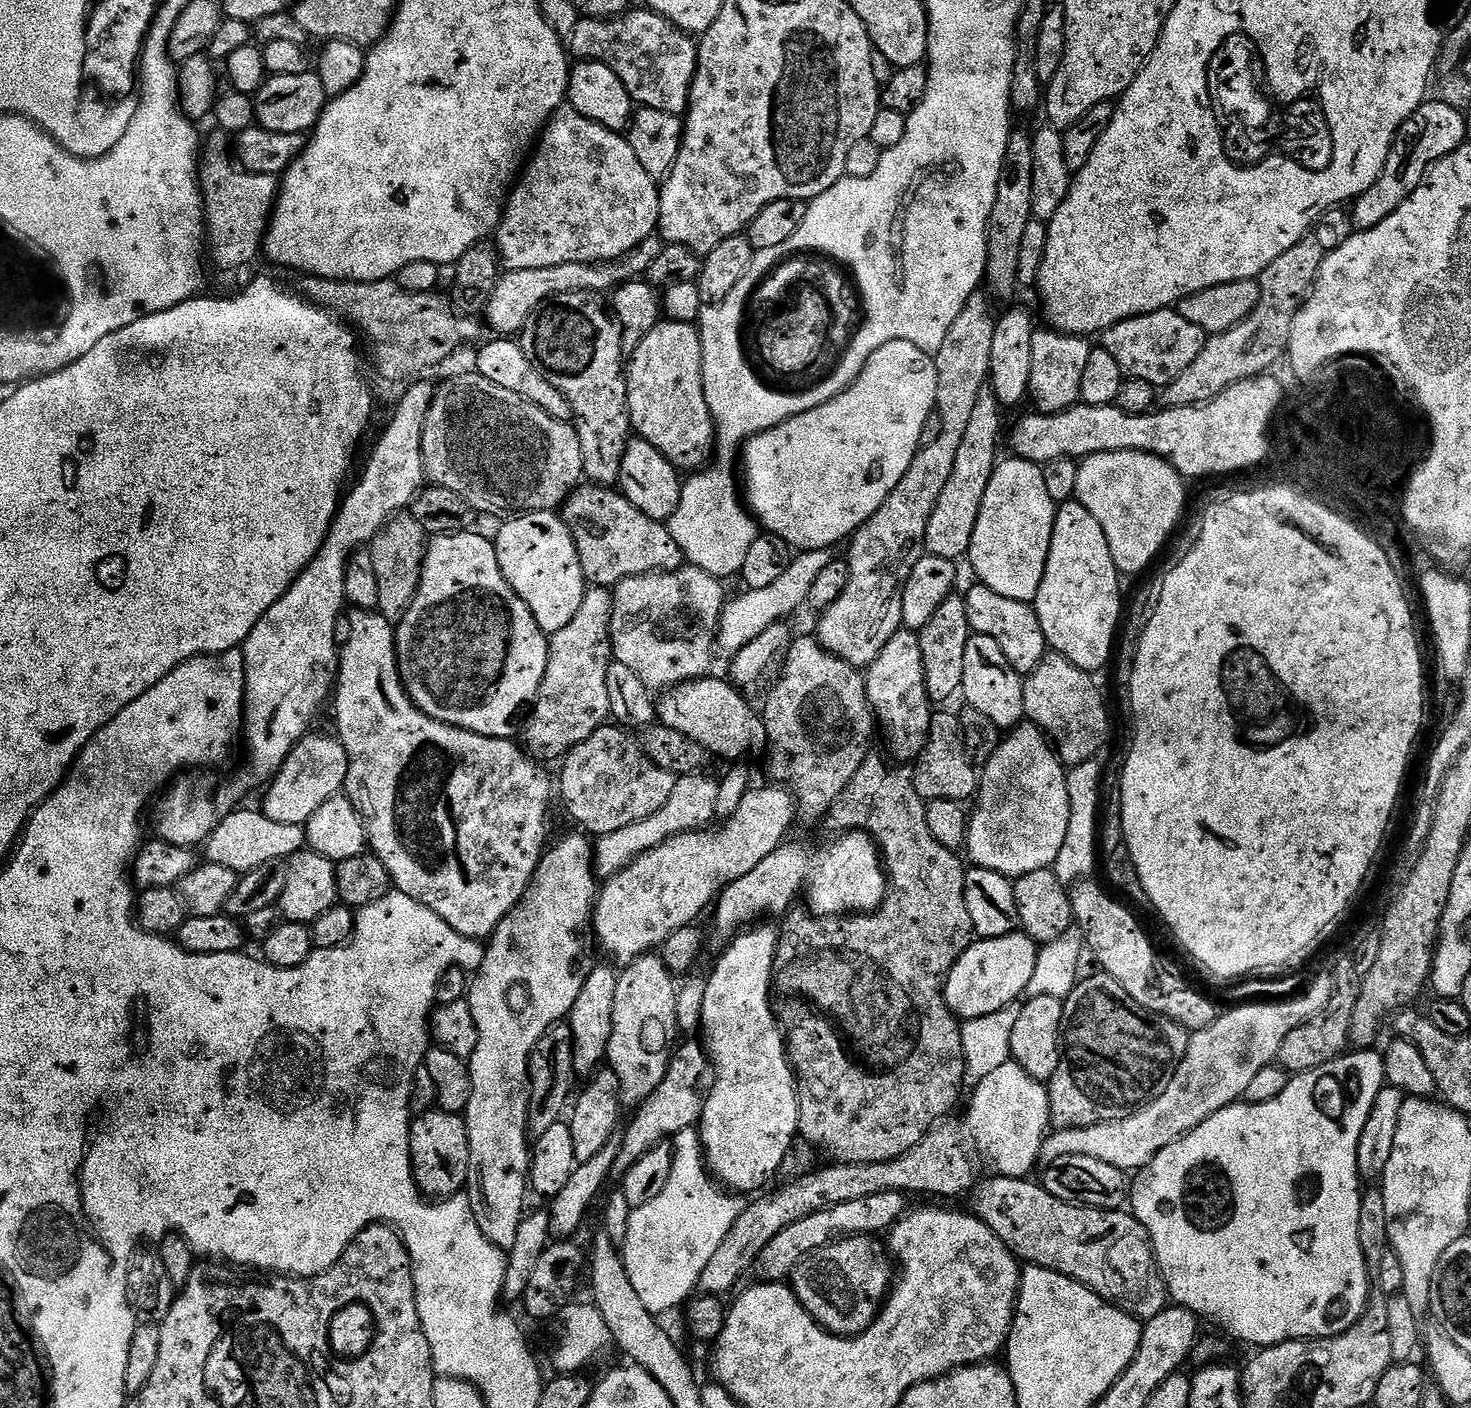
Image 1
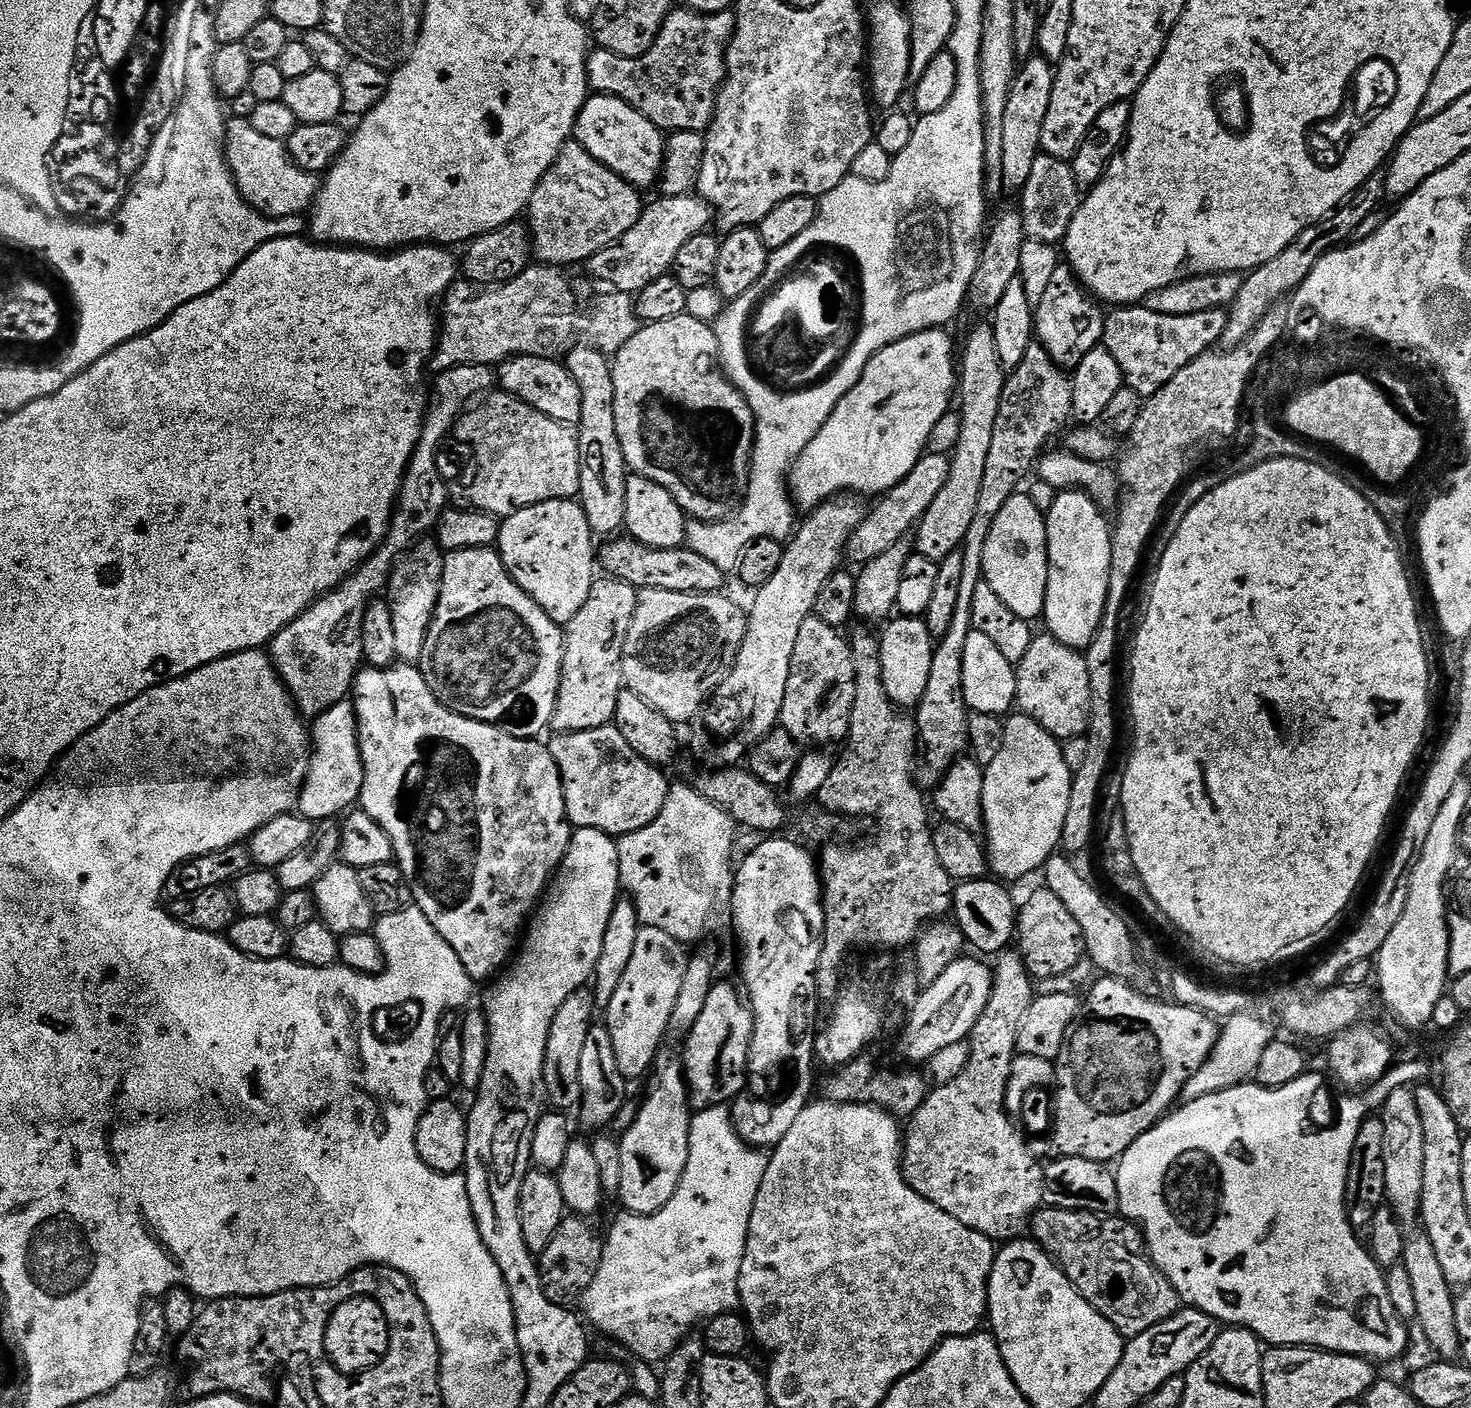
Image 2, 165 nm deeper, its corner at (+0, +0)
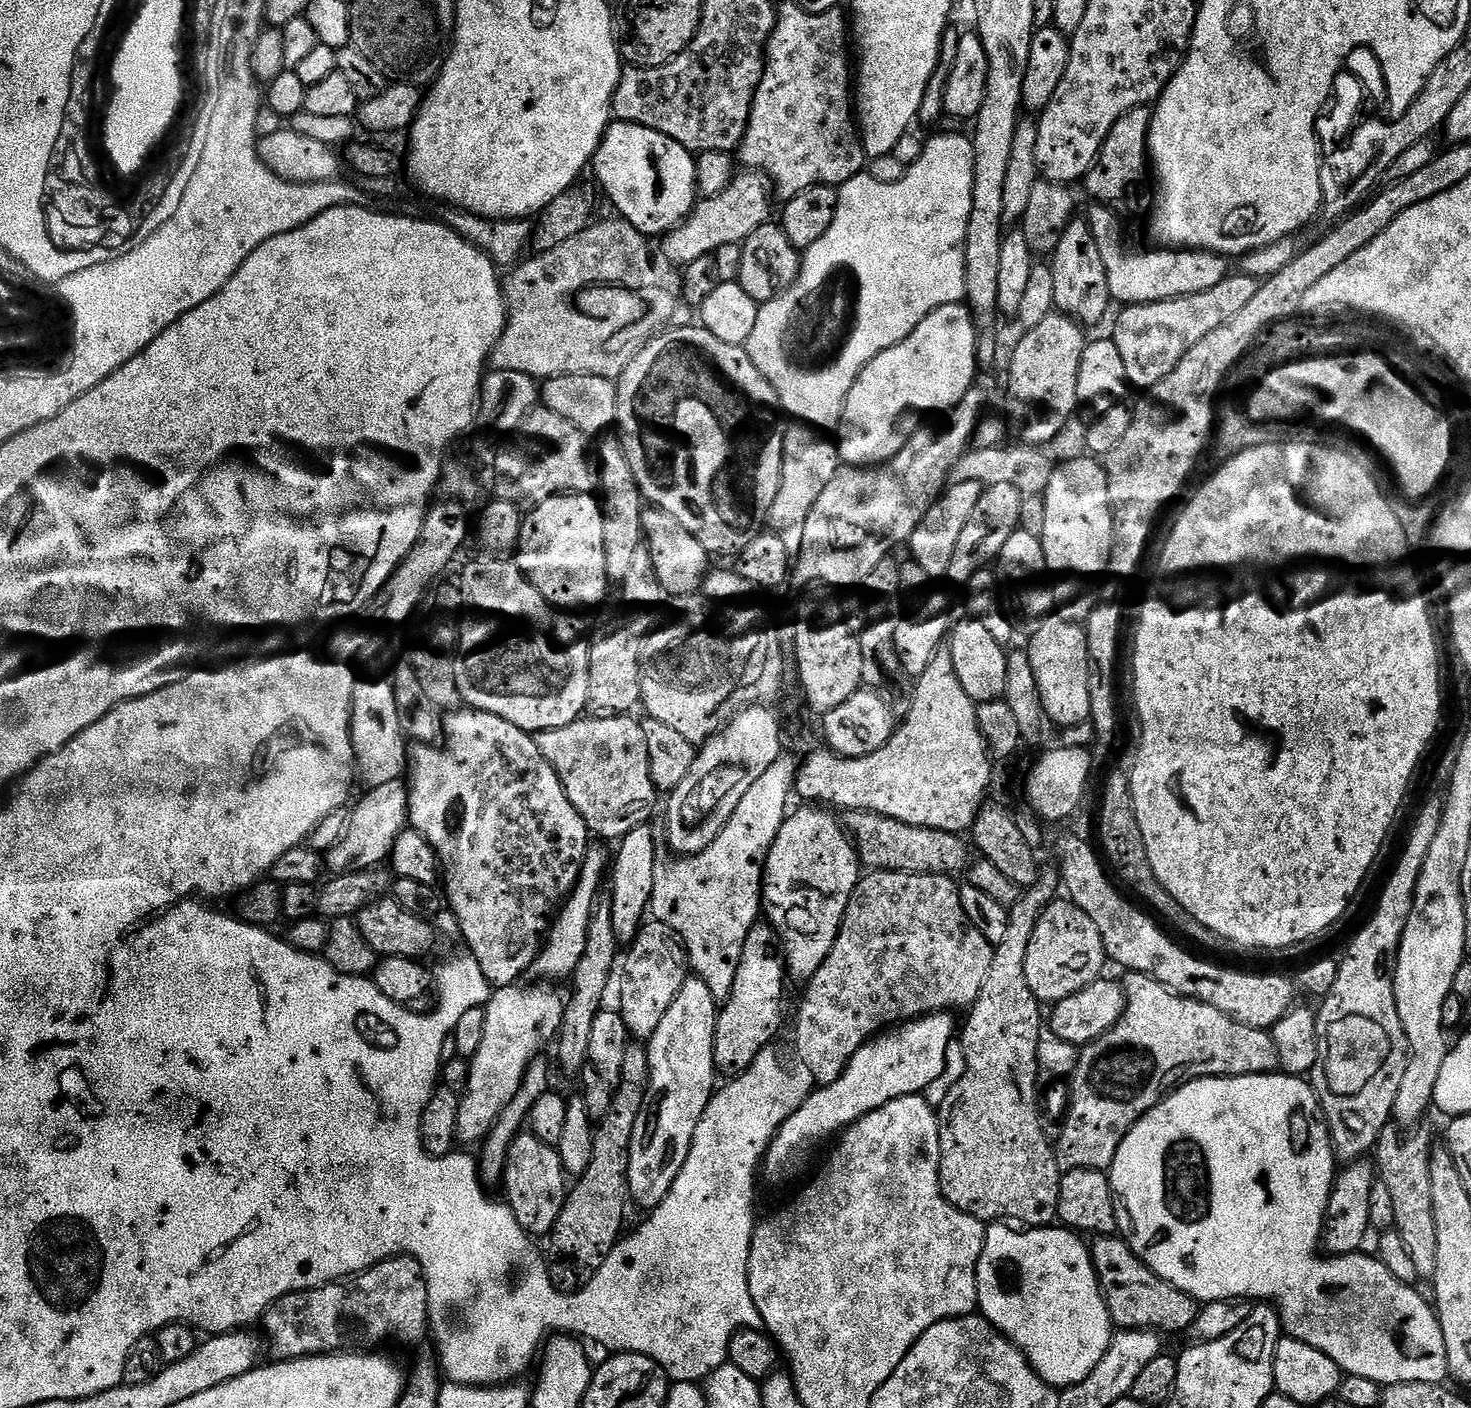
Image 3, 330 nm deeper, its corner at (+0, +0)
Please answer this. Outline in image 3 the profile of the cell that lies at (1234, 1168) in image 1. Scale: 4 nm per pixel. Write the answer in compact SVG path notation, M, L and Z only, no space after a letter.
M1287 1074L1262 1076L1204 1076L1201 1080L1189 1080L1174 1092L1169 1092L1155 1104L1126 1134L1122 1146L1110 1169L1112 1197L1116 1200L1116 1226L1119 1235L1128 1241L1132 1253L1158 1278L1170 1282L1178 1290L1190 1294L1198 1302L1213 1300L1251 1300L1271 1302L1278 1309L1283 1331L1291 1339L1306 1342L1314 1350L1322 1350L1340 1368L1341 1373L1372 1379L1379 1386L1389 1384L1444 1384L1449 1379L1446 1366L1446 1338L1442 1338L1442 1326L1436 1309L1415 1291L1411 1284L1403 1284L1375 1255L1355 1254L1347 1256L1316 1256L1322 1248L1321 1232L1327 1214L1332 1185L1338 1175L1338 1157L1332 1148L1324 1111L1320 1109L1319 1095L1307 1079Z

